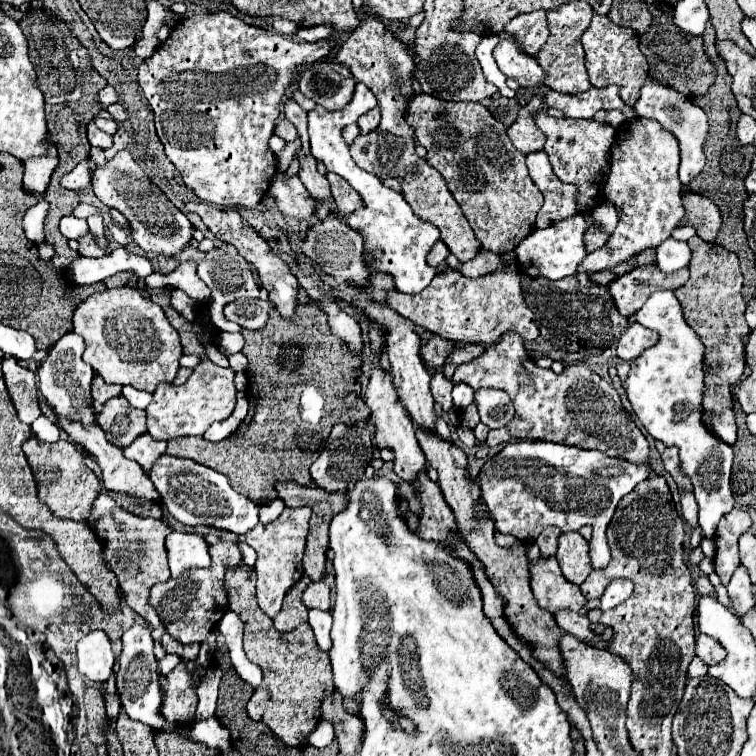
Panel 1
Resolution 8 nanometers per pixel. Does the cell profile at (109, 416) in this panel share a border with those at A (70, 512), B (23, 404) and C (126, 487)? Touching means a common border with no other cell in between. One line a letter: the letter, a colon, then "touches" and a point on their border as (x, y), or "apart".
A: apart
B: apart
C: touches (106, 438)

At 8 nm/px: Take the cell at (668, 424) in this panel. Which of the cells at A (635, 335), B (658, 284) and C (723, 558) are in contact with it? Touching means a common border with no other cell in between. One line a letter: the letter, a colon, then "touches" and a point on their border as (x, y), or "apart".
A: touches (651, 330)
B: touches (647, 299)
C: touches (719, 521)

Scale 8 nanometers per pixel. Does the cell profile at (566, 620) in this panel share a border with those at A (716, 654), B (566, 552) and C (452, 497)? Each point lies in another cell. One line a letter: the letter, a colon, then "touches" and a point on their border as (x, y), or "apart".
A: apart
B: apart
C: touches (557, 624)

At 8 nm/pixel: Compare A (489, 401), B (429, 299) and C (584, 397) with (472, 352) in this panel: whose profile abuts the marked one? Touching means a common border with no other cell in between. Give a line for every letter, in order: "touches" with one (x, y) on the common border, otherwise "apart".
A: apart
B: touches (470, 342)
C: touches (467, 362)

